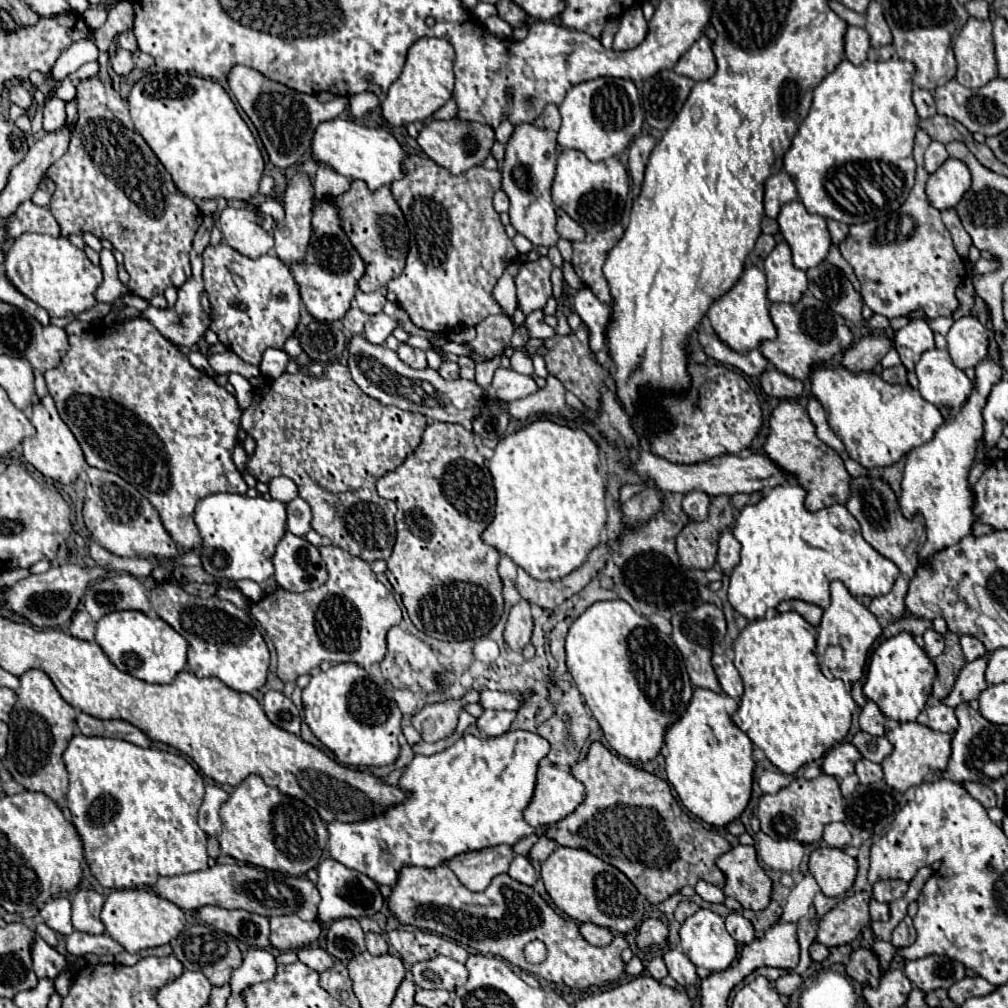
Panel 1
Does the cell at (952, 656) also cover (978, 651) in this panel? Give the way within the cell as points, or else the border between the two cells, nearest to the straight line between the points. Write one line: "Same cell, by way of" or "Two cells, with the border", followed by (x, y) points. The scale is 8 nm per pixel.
Two cells, with the border (960, 637), (960, 644), (962, 647), (964, 660), (967, 663)

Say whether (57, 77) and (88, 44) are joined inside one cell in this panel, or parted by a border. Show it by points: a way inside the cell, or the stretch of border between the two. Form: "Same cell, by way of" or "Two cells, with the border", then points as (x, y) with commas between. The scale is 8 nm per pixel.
Same cell, by way of (68, 58)

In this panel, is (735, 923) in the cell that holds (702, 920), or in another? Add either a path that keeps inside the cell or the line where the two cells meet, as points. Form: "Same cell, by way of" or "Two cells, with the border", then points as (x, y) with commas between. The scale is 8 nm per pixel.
Two cells, with the border (725, 919), (726, 930), (728, 931), (728, 934), (730, 934), (730, 936), (732, 936), (732, 938), (737, 942), (737, 945), (739, 947)

